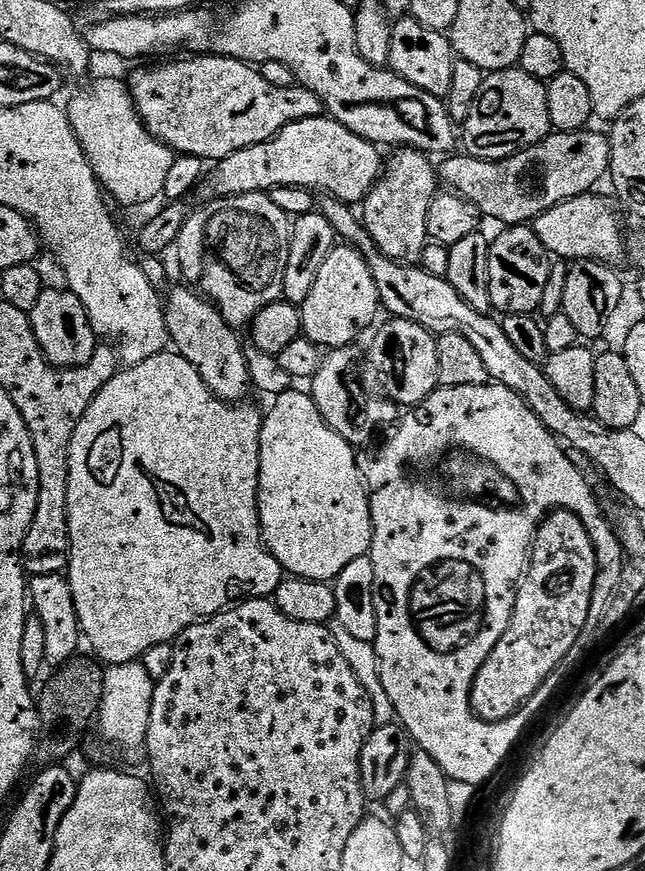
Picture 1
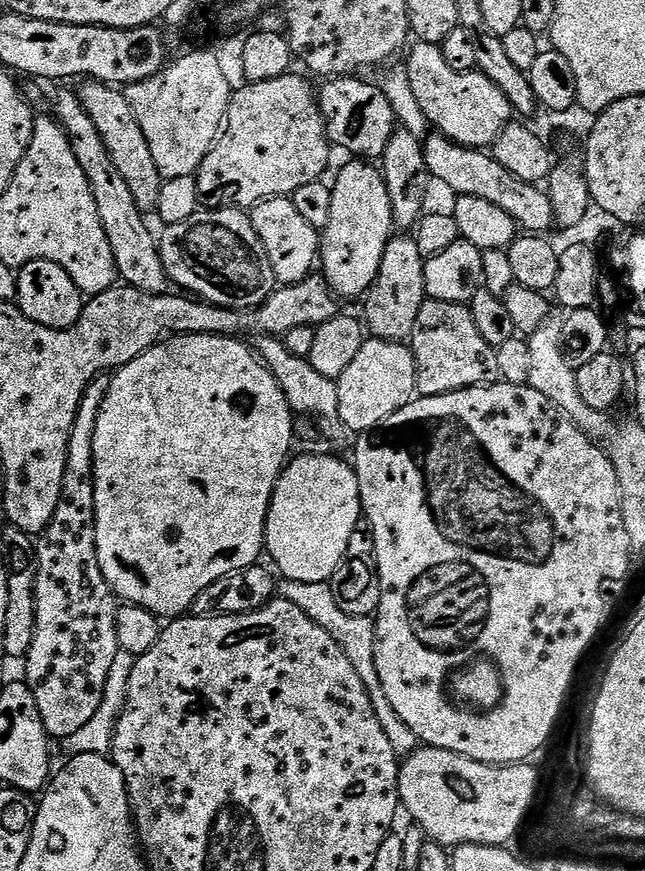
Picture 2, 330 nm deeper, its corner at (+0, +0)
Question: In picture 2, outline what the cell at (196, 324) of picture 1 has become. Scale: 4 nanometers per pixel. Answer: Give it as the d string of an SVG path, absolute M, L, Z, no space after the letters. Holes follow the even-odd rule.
M75 91L57 94L54 116L68 136L70 146L74 150L74 158L78 158L78 166L82 166L82 174L86 174L90 182L90 190L98 206L98 218L102 218L102 230L106 230L119 279L127 287L137 288L146 294L165 295L169 291L170 281L160 257L157 233L148 229L148 224L144 221L147 220L145 213L141 212L134 202L134 194L130 194L126 178L122 178L118 166L114 166L114 158L110 156L110 150L106 150L102 134L98 134L98 126L94 126L94 118L86 114Z

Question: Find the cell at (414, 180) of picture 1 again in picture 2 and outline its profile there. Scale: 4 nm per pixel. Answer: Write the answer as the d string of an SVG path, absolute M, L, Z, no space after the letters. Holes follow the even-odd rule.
M396 234L389 240L382 254L382 266L362 300L362 320L375 339L404 342L411 337L414 322L418 322L418 310L422 310L426 299L425 259L411 235Z

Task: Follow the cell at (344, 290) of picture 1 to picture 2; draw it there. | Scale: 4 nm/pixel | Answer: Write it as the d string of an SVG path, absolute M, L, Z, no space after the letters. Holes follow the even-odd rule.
M356 158L331 185L330 222L322 230L319 267L337 297L363 297L382 266L382 254L394 235L390 194L384 173L375 163Z

